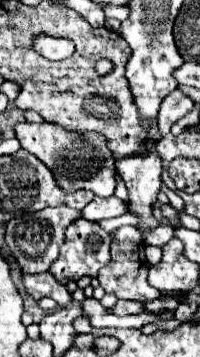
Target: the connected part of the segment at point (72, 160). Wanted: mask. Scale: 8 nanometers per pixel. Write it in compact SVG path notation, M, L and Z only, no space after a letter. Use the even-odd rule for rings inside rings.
M18 123L16 125L16 139L20 141L20 147L36 155L46 167L50 167L58 187L64 191L78 191L78 189L88 189L96 197L112 197L114 195L114 173L116 169L90 169L90 157L80 155L82 149L90 149L90 133L76 133L68 131L56 123ZM48 125L48 127L44 127Z

